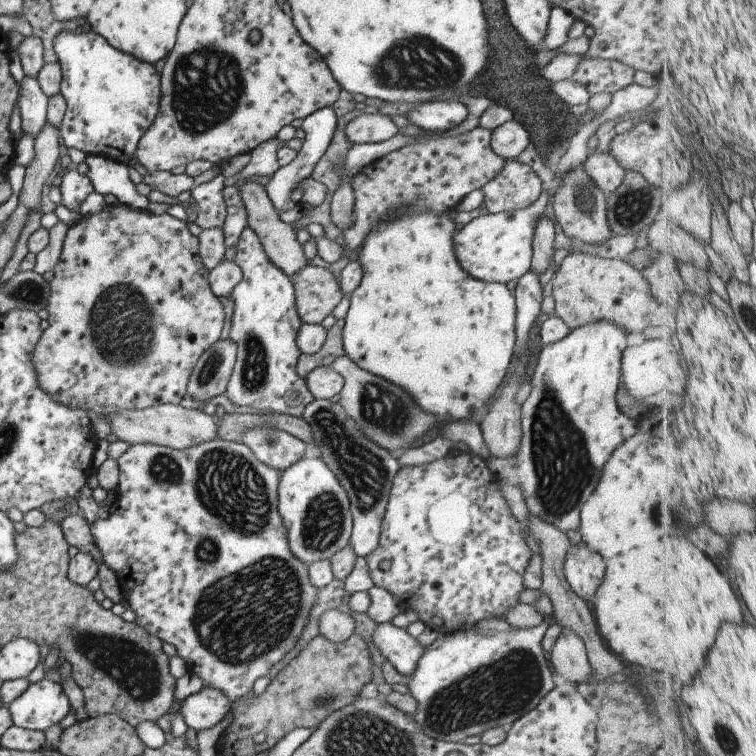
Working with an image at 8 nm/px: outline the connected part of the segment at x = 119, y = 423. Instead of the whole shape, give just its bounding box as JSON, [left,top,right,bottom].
[104,403,217,450]

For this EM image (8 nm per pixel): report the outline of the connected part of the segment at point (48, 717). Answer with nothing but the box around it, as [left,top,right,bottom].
[9,677,71,733]

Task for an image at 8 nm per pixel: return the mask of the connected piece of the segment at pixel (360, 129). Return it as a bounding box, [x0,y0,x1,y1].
[345,115,397,144]

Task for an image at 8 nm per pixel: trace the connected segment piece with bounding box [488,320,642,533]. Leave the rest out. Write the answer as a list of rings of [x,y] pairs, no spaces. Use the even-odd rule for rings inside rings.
[[[594,320],[568,333],[566,338],[545,346],[531,374],[530,395],[521,405],[521,441],[517,451],[509,457],[493,457],[493,462],[488,464],[489,470],[497,474],[500,480],[520,488],[525,504],[534,517],[562,532],[579,529],[580,510],[594,492],[604,464],[618,446],[639,433],[642,423],[622,414],[617,406],[622,352],[633,341],[628,330],[606,320]]]

